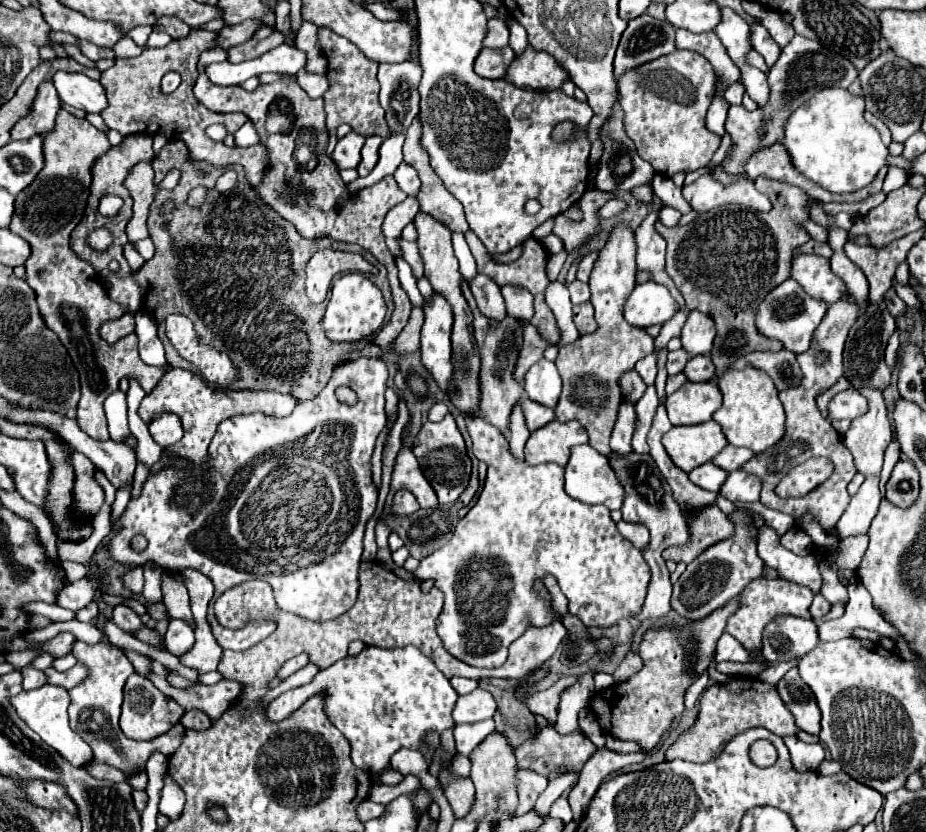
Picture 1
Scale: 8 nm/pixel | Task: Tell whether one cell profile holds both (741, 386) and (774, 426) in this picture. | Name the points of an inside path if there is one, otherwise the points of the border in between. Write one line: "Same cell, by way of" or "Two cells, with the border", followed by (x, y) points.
Same cell, by way of (758, 406)

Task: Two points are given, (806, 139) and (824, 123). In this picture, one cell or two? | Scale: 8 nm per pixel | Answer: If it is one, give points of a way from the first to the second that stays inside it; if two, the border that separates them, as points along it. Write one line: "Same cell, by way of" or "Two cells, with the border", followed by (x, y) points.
Same cell, by way of (815, 130)

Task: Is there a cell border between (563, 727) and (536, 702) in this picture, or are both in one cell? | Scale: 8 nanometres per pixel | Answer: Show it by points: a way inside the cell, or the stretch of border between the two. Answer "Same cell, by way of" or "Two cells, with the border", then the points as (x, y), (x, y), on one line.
Two cells, with the border (553, 724), (557, 719), (559, 696), (562, 694), (562, 691), (576, 683), (576, 679), (579, 676)

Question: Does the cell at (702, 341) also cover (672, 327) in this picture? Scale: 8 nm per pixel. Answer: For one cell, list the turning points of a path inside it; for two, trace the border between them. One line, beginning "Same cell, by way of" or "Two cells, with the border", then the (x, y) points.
Two cells, with the border (680, 337), (682, 327), (686, 322), (689, 310)

